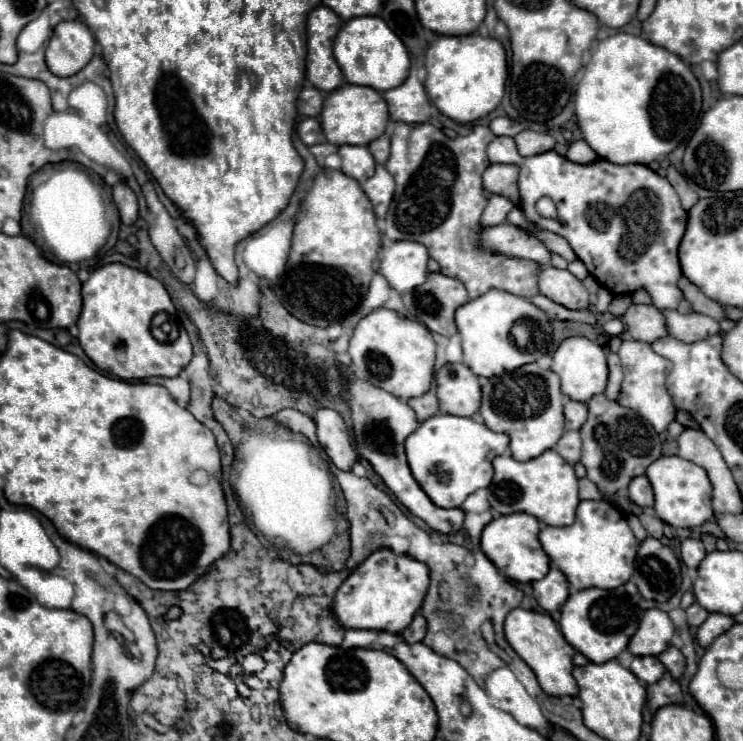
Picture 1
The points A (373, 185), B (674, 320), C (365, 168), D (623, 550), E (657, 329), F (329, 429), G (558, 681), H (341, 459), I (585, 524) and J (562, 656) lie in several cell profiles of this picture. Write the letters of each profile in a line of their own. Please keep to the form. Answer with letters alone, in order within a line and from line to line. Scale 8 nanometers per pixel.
A
B
C
D I
E
F H
G J

